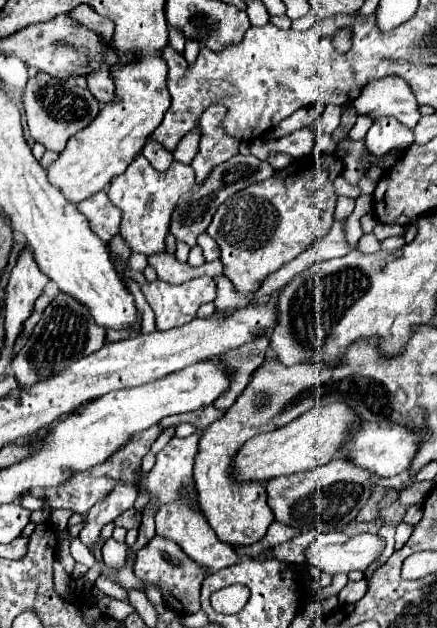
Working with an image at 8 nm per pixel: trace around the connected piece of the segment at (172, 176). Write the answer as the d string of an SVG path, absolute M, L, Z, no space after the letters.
M138 153L128 169L112 179L108 187L108 199L122 209L122 239L128 241L134 253L154 255L164 251L164 237L168 233L170 215L178 205L178 199L184 193L190 193L194 187L194 169L190 165L172 163L168 171L156 171L148 159Z

